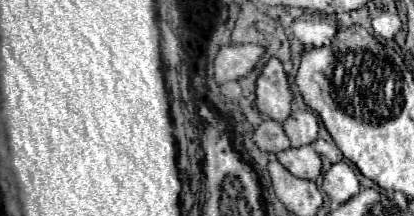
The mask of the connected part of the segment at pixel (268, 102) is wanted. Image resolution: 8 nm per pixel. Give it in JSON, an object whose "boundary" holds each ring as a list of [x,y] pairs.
{"boundary":[[[271,58],[257,78],[257,108],[263,116],[267,114],[277,122],[285,122],[291,116],[291,102],[293,92],[283,64],[277,58]]]}

